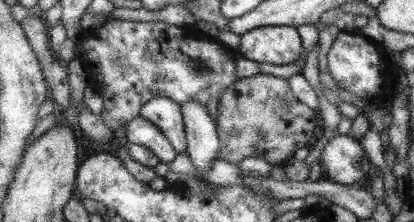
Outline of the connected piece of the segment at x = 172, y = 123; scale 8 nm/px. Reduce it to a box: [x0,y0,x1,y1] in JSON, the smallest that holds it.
[139,96,185,154]

